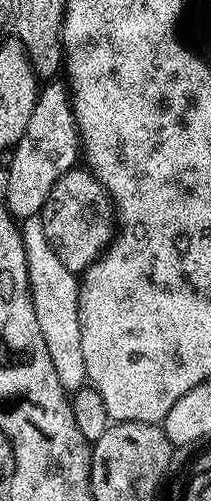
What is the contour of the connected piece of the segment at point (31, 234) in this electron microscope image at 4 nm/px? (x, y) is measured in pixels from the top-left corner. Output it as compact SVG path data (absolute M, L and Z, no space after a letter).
M26 218L20 223L23 252L27 256L27 276L29 291L35 308L35 316L39 319L39 328L43 331L43 341L47 343L47 352L51 356L51 364L55 364L55 373L59 375L59 384L67 392L75 392L86 383L85 365L83 364L83 344L79 341L79 306L77 304L78 275L72 274L55 256L51 244L47 240L47 232L43 232L43 220Z

